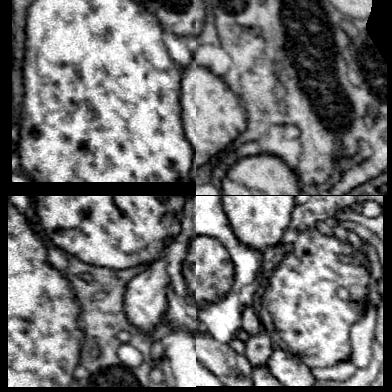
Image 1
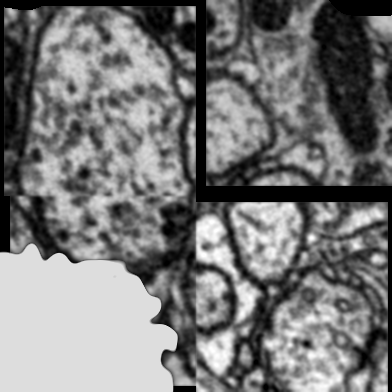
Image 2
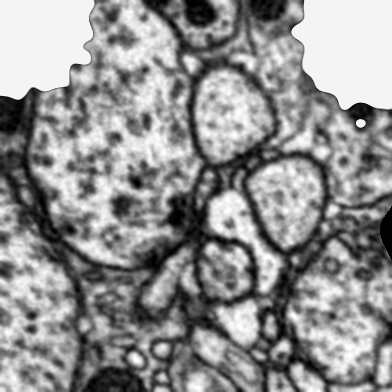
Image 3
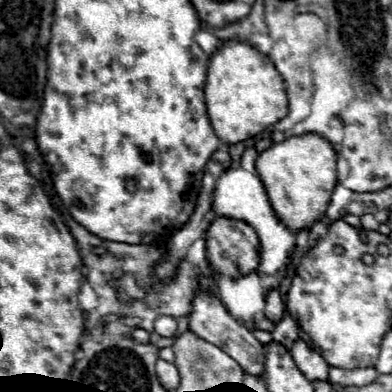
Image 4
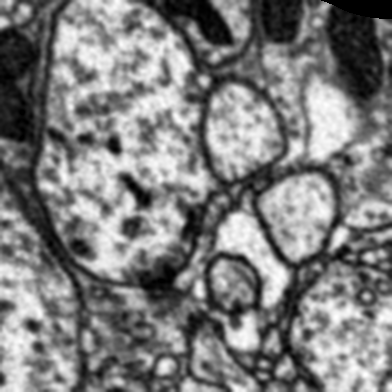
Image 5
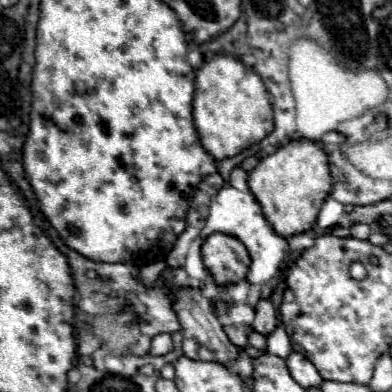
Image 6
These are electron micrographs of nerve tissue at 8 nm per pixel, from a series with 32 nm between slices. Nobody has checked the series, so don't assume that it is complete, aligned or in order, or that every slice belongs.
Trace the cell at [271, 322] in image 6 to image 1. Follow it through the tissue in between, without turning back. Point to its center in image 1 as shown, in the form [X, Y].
[251, 323]

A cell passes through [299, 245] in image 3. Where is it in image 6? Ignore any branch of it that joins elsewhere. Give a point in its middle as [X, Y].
[292, 185]

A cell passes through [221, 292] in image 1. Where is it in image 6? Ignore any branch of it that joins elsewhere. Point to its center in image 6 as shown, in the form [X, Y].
[227, 259]

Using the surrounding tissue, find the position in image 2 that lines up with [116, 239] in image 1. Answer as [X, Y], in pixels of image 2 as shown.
[117, 249]

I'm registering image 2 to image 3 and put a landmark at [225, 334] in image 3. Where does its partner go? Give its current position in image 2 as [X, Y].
[199, 358]

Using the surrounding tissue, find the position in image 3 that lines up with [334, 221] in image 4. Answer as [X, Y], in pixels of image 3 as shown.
[326, 237]

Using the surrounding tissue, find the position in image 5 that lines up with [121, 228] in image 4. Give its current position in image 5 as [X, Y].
[121, 271]

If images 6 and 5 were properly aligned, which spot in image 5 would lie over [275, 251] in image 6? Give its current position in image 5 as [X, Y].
[283, 273]

